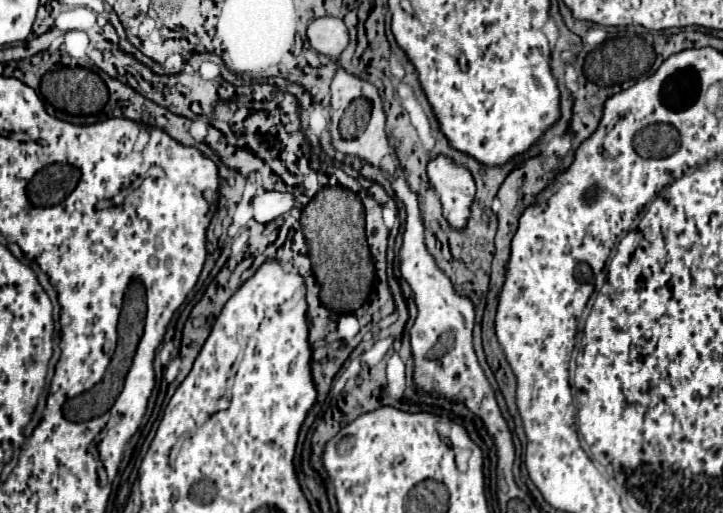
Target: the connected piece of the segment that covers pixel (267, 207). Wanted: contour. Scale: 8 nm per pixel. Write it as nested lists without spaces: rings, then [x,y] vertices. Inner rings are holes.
[[[261,191],[257,199],[253,199],[253,219],[259,223],[269,223],[285,211],[293,209],[293,195],[283,195],[277,191]]]

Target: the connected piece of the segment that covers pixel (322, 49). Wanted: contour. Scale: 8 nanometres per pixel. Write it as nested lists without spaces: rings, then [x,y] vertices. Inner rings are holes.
[[[321,17],[311,21],[307,27],[307,39],[311,47],[327,57],[341,55],[341,51],[347,47],[347,37],[349,31],[337,17]]]

